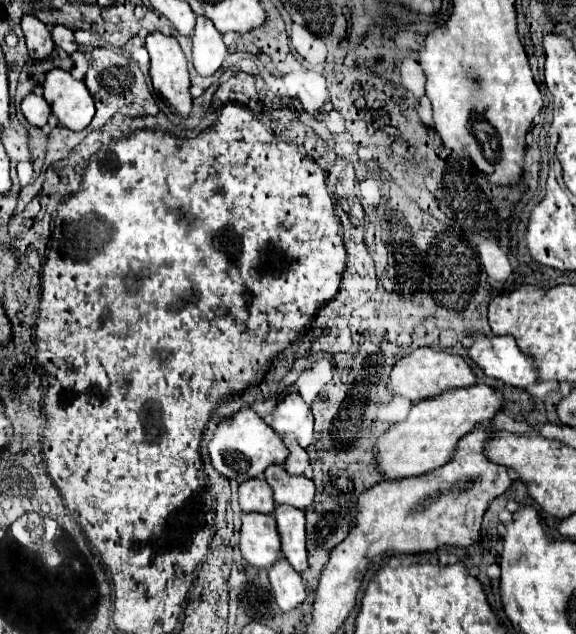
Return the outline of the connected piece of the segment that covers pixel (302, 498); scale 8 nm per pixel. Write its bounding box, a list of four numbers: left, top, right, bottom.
[266,466,314,510]

